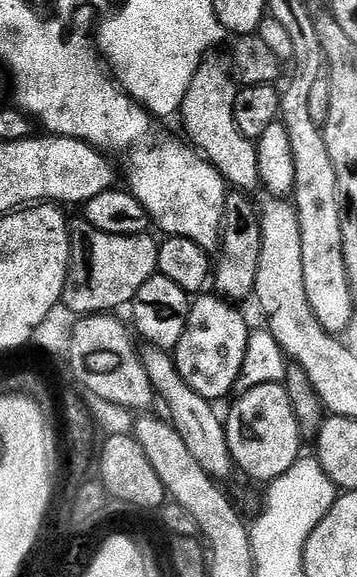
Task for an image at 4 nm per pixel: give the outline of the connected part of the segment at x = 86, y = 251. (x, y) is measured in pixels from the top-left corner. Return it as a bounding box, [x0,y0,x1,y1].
[62,217,159,317]

